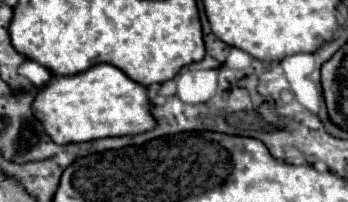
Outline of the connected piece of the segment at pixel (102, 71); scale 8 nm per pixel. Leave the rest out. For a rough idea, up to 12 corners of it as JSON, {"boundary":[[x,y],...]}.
{"boundary":[[111,64],[51,76],[31,110],[55,144],[155,126]]}

